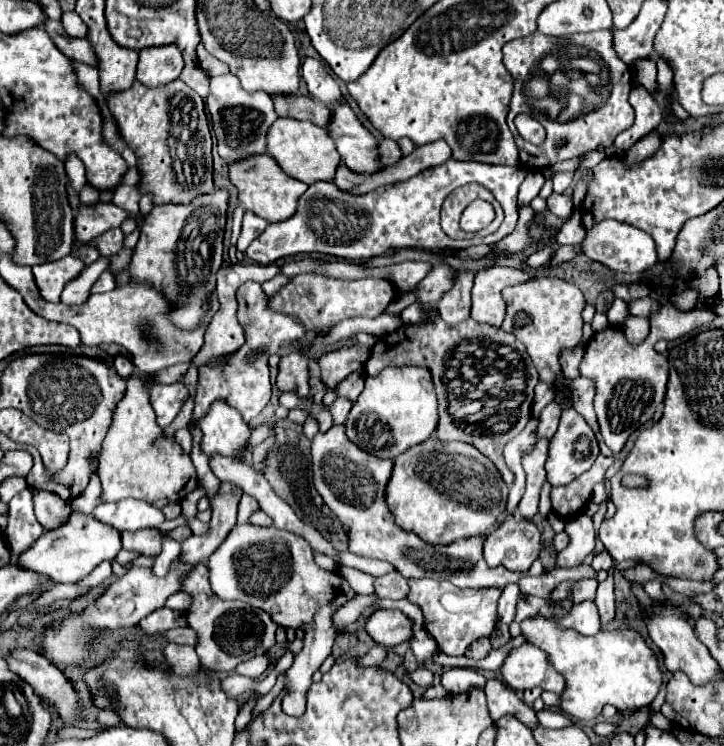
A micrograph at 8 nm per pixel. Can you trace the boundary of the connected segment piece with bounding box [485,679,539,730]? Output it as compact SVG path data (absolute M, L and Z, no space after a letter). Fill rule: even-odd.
M497 679L487 681L485 695L487 695L490 716L494 722L505 715L513 715L531 730L539 725L537 713L529 705L525 705L511 687L503 685L503 681L497 681Z

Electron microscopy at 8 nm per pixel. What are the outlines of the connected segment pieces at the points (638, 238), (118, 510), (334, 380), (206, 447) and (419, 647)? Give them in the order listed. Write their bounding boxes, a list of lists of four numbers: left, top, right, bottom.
[[579,219,657,273],[91,499,165,531],[319,345,371,389],[199,401,251,461],[409,627,439,663]]

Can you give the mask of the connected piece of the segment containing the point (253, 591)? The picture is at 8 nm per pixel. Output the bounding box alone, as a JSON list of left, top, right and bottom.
[207,523,353,717]

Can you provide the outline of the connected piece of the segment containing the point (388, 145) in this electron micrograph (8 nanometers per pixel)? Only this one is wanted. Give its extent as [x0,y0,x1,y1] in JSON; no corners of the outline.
[379,139,401,165]

